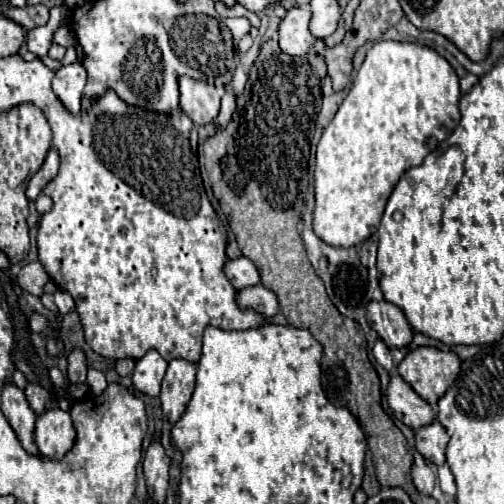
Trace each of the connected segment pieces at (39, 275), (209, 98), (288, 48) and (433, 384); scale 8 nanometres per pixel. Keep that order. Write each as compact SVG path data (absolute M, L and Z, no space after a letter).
M26 264L20 272L20 276L24 278L24 290L34 294L34 296L40 296L44 292L44 284L50 280L50 276L46 274L44 266L42 264Z
M188 76L180 78L180 108L194 124L210 124L220 110L224 86L208 84Z
M298 6L288 10L286 18L280 22L280 50L290 56L306 56L310 50L312 34L308 30L308 22L312 12L306 6Z
M428 346L408 352L398 364L398 374L434 408L434 412L438 410L436 402L452 386L458 372L460 358L454 352L442 352Z

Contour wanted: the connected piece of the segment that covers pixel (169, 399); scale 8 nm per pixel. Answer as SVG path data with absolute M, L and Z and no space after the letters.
M176 358L168 364L166 376L162 380L160 402L164 416L168 416L172 424L184 414L184 408L194 392L194 382L196 382L196 366L192 362Z

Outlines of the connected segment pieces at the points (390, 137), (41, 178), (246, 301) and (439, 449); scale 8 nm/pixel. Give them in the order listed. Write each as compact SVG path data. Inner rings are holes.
M376 42L358 70L348 96L340 104L336 116L326 126L316 148L316 210L314 232L330 246L358 246L368 240L384 214L386 202L398 184L400 176L412 166L420 164L434 144L442 144L460 122L458 100L460 84L454 68L436 50L412 42Z
M50 150L48 156L46 156L46 160L44 160L44 164L42 164L42 168L40 168L40 170L30 178L30 182L28 182L26 196L28 196L30 200L36 200L36 196L42 192L42 188L58 174L58 166L60 166L58 154L56 154L56 150Z
M262 284L238 290L236 292L236 302L238 302L240 308L254 310L254 312L262 314L264 318L270 318L280 310L276 294L272 290L268 290L268 288L264 288Z
M434 418L434 422L430 422L428 426L416 430L416 450L436 466L442 466L446 462L444 450L448 440L450 436L446 434L446 428L438 422L438 418Z

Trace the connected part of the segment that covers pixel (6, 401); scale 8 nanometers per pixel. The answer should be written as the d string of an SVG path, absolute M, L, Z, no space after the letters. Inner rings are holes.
M10 380L2 388L2 412L8 418L10 426L14 428L18 440L30 454L38 454L38 448L34 444L34 424L36 414L32 412L24 392Z

